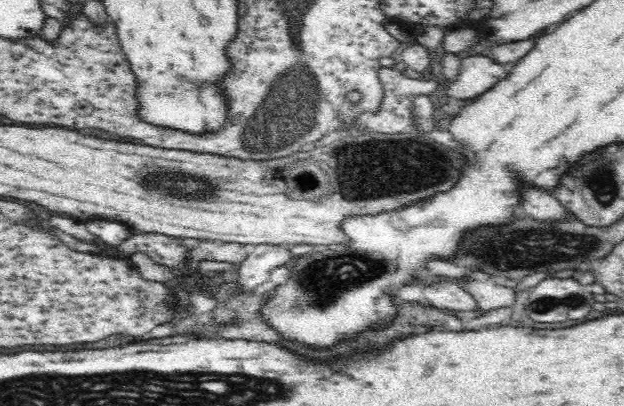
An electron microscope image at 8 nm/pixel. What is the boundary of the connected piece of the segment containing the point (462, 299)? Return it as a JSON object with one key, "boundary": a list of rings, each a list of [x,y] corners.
{"boundary":[[[435,282],[423,287],[424,297],[434,307],[445,311],[471,311],[477,308],[476,299],[457,282]]]}

